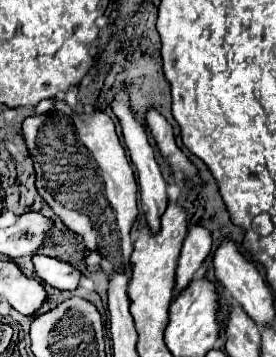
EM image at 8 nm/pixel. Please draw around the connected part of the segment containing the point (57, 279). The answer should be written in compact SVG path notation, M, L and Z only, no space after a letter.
M35 254L33 266L35 266L35 274L41 278L43 284L55 286L59 290L75 290L79 284L79 270L57 258Z

